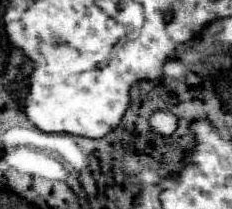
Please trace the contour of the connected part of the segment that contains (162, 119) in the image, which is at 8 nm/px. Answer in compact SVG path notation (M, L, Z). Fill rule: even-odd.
M155 111L153 113L153 117L151 117L151 129L155 133L171 135L171 131L175 131L175 127L177 127L177 119L171 113L165 113L165 111Z

